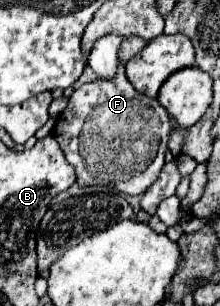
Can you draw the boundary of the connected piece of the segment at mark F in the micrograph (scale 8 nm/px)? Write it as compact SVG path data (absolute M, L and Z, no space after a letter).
M123 67L113 81L95 79L75 89L53 131L65 159L77 169L77 183L81 187L109 185L129 195L143 193L159 179L171 133L165 109L157 99L135 91Z

